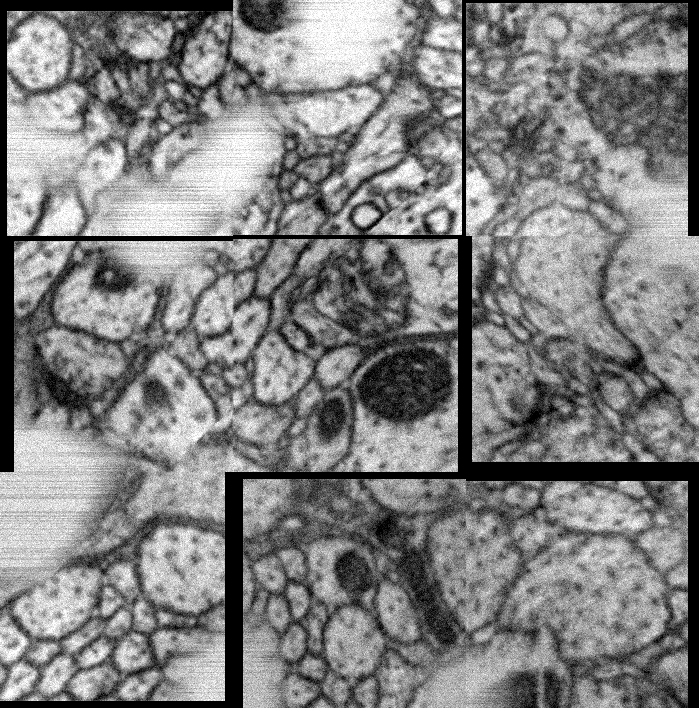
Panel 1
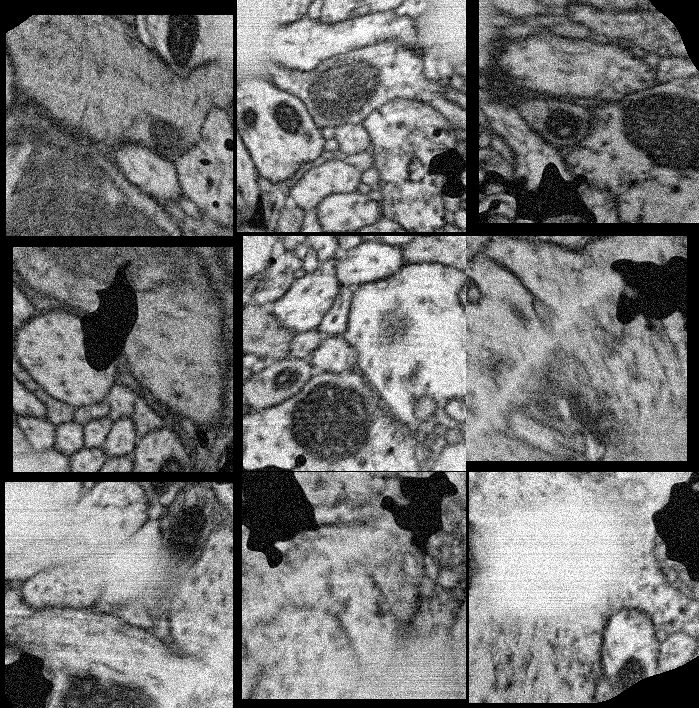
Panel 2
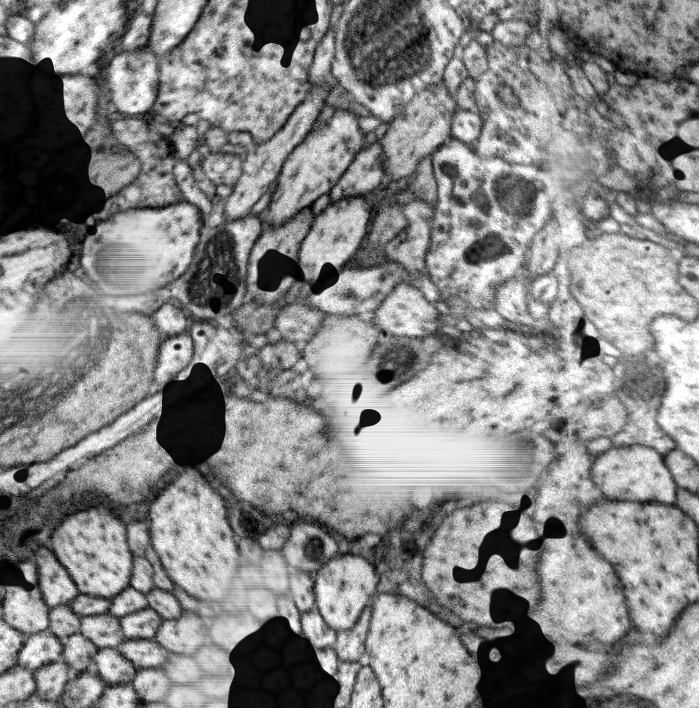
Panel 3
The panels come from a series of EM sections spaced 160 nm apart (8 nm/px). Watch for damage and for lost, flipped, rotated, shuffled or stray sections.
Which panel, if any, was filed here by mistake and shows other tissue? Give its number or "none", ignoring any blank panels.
none

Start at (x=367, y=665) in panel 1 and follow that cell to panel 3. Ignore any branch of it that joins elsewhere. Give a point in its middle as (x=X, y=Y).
(x=341, y=592)

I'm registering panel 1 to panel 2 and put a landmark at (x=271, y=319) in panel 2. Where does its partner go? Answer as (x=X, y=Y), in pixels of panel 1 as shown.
(x=267, y=392)

